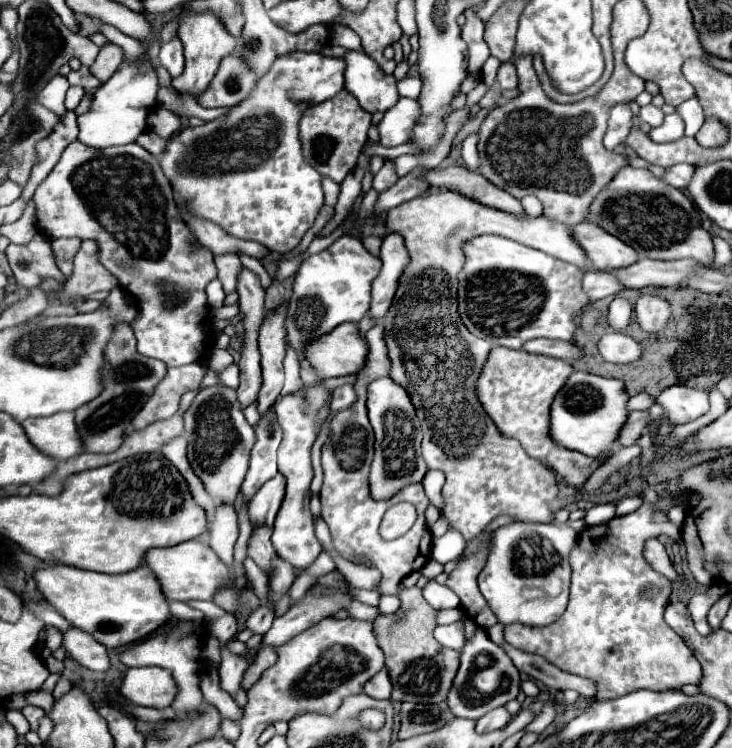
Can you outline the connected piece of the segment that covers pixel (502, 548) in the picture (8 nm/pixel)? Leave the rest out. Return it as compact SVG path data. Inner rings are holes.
M510 523L494 531L490 555L478 585L502 625L524 623L546 627L566 611L572 573L570 549L574 545L578 545L578 535L568 525Z

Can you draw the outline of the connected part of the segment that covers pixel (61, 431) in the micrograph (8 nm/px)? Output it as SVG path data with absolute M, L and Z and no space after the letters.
M54 413L50 417L36 417L26 419L22 423L24 433L32 445L54 457L56 461L70 459L82 453L82 443L76 431L74 413Z

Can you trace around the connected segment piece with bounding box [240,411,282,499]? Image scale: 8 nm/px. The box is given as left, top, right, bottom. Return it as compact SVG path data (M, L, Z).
M266 411L256 425L256 445L250 453L250 469L242 483L242 495L246 499L254 497L254 493L270 479L276 471L276 449L282 441L282 429L276 423L276 415Z

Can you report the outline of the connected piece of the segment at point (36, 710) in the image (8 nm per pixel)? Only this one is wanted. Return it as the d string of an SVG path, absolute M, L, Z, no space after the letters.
M26 705L26 707L22 709L22 713L24 713L24 717L28 719L30 729L32 729L32 731L38 731L38 723L40 723L40 719L46 715L44 709L42 709L42 707L36 707L36 705Z

